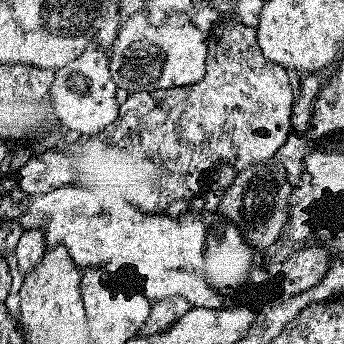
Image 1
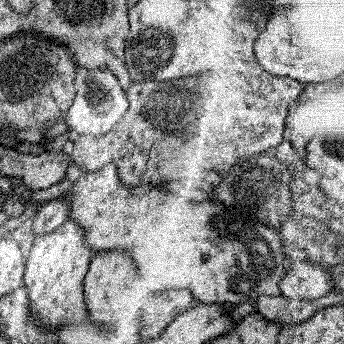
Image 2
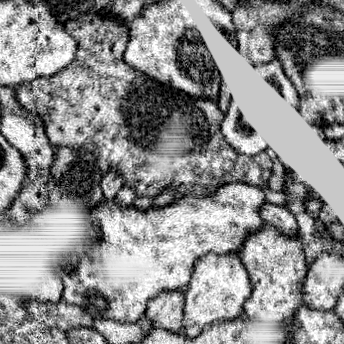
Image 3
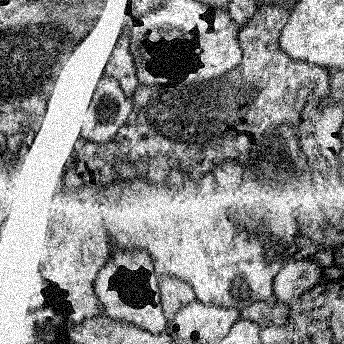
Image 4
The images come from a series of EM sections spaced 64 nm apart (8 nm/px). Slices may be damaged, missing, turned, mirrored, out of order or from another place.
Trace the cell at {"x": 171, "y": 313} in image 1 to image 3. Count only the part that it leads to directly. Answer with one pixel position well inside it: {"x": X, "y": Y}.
{"x": 166, "y": 310}

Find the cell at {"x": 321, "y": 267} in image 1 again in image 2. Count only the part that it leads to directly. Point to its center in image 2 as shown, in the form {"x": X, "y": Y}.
{"x": 306, "y": 283}

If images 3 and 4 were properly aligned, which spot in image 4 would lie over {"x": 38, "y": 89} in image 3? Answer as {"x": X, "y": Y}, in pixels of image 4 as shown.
{"x": 305, "y": 75}

